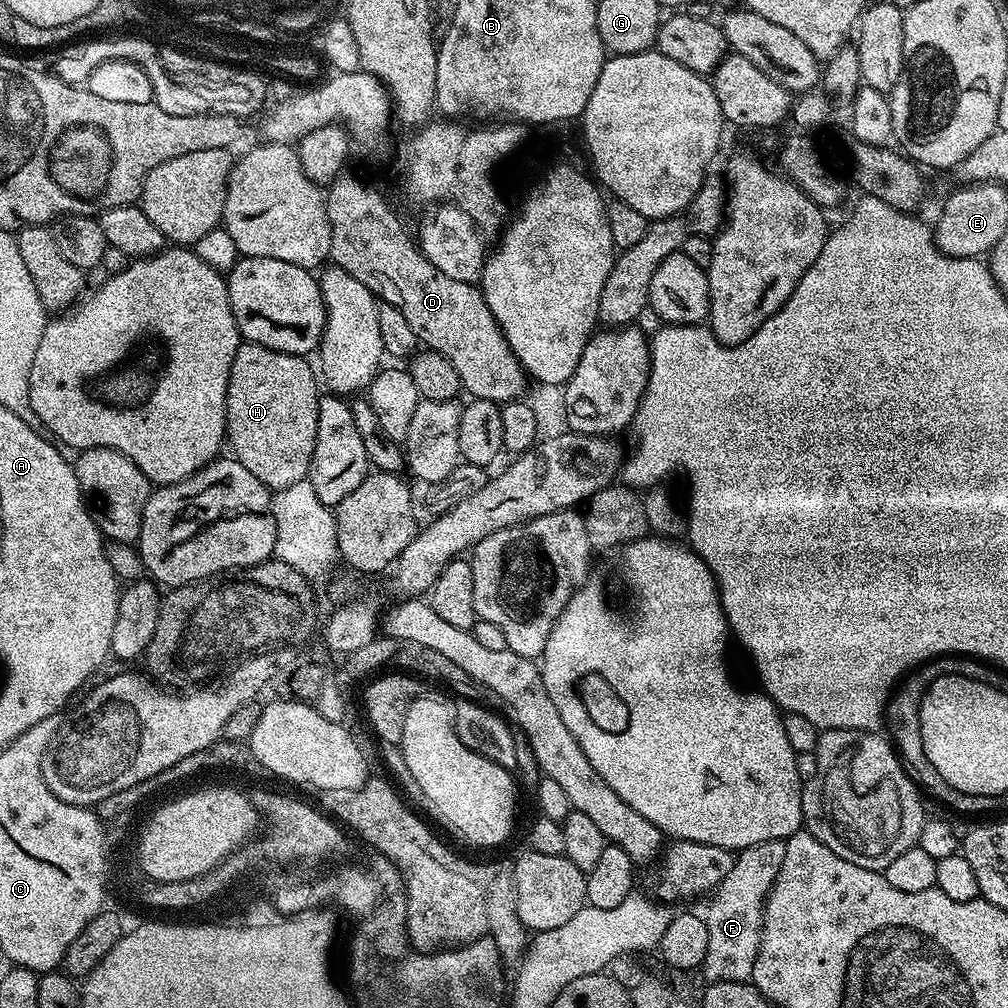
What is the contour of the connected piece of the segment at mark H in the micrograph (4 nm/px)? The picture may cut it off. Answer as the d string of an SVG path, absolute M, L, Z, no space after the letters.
M241 342L230 366L230 382L226 388L226 444L232 447L234 459L246 466L246 470L250 470L250 474L254 474L254 478L269 490L302 482L312 471L322 388L317 373L314 368L312 373L308 363L303 356L282 354L261 344Z

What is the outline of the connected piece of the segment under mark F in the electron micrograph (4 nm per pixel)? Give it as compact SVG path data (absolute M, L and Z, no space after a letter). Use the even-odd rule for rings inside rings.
M782 840L758 842L736 852L734 868L711 893L712 901L704 916L706 934L710 937L710 942L706 942L706 958L702 965L705 981L751 981L764 929L764 904L785 859L786 846Z

